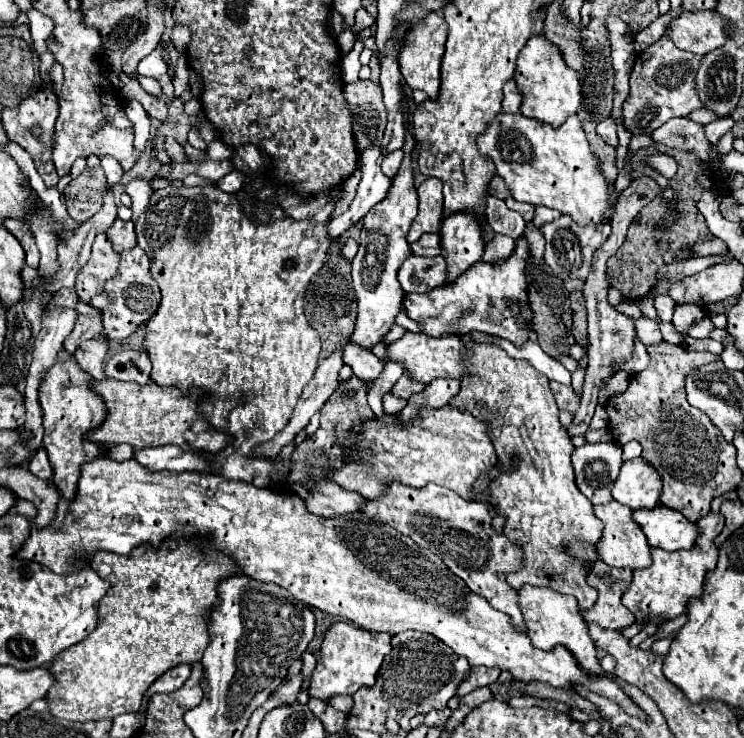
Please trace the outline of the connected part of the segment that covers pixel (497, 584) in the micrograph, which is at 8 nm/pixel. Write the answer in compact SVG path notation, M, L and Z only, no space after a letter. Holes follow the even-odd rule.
M392 481L382 497L366 499L366 505L362 509L368 517L388 523L402 535L408 535L410 539L414 539L420 547L426 547L432 553L438 553L438 557L442 557L446 567L452 573L456 573L472 589L472 593L482 595L494 609L506 613L510 617L510 623L518 631L526 633L517 591L504 579L496 577L498 571L502 573L520 571L524 555L522 555L522 549L514 545L506 535L496 533L490 527L492 515L484 503L466 501L458 497L454 491L438 487L434 483L424 485L422 489L414 489L398 481ZM390 495L394 495L392 503L390 503Z

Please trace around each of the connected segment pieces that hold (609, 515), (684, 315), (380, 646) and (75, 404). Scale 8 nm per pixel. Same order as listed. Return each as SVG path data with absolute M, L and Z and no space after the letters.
M610 501L606 505L594 507L594 515L604 523L604 535L598 543L600 559L612 567L630 567L630 569L642 569L648 567L650 561L650 545L646 545L646 537L642 529L632 521L632 509L626 505L620 505L618 501Z
M686 303L686 305L676 305L672 323L674 323L674 327L676 327L682 335L686 335L688 327L690 327L694 321L700 321L702 317L704 317L704 311L702 311L700 305L690 305L690 303Z
M334 623L322 641L320 659L312 673L308 695L328 703L336 695L352 695L360 687L372 687L382 659L386 653L390 653L390 649L392 645L388 633L370 633L350 623Z
M62 349L58 351L56 363L48 369L48 375L42 379L40 393L38 393L40 395L38 401L44 413L42 445L48 451L48 459L54 469L52 481L66 501L74 499L74 489L80 477L80 465L102 457L102 449L106 449L104 443L92 443L88 439L88 433L92 433L106 419L106 405L102 397L94 393L92 383L94 383L92 375L78 365L72 353Z

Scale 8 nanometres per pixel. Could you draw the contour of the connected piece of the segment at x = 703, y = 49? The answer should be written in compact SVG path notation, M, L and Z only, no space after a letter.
M682 11L676 19L672 19L666 27L668 37L674 41L678 49L706 55L712 49L718 49L726 41L724 19L718 13L710 11Z

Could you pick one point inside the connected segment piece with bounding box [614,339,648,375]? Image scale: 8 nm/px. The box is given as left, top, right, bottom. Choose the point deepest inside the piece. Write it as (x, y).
(638, 360)

